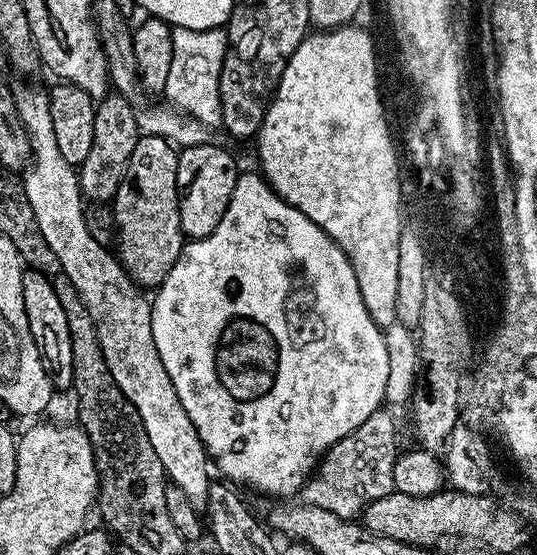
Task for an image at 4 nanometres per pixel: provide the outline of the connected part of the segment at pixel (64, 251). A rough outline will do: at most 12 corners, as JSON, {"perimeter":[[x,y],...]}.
{"perimeter":[[19,88],[38,236],[92,315],[167,478],[205,510],[212,465],[152,339],[151,298],[88,232],[49,92]]}

